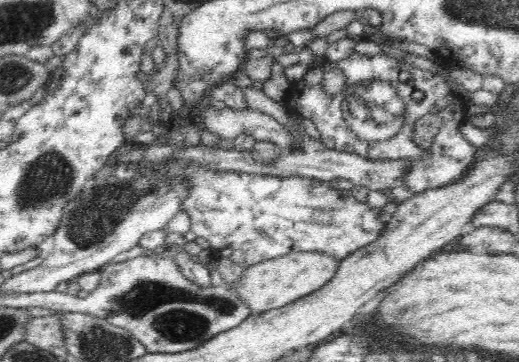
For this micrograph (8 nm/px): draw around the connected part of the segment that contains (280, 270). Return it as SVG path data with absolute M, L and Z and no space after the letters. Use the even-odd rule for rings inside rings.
M291 251L289 254L253 264L233 288L236 288L238 296L249 306L252 314L262 314L292 304L326 286L336 276L339 262L341 259L319 251Z

